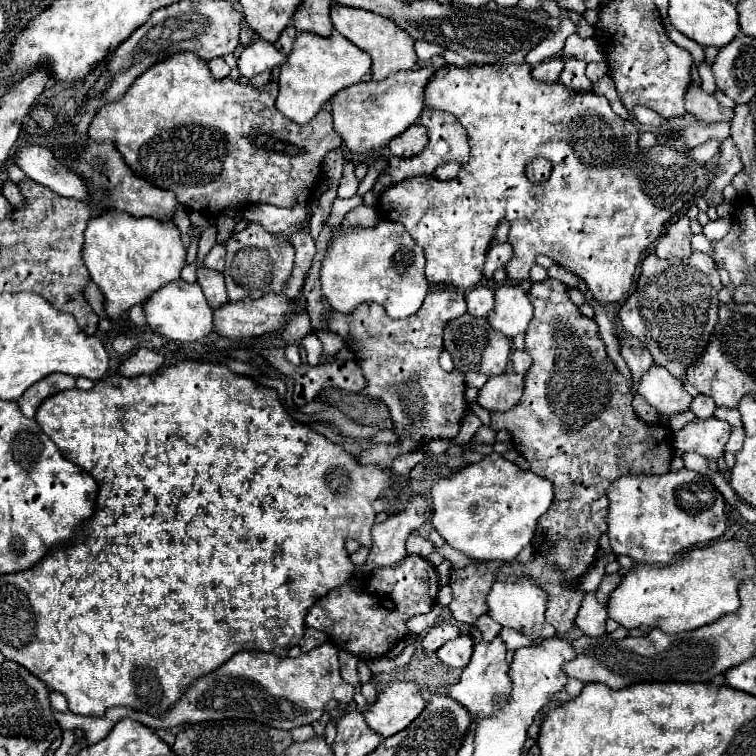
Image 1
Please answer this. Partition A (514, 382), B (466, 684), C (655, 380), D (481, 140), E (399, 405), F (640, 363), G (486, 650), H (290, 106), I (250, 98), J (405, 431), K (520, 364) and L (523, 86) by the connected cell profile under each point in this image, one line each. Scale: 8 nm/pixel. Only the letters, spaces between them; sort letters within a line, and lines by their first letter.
A
B G
C
D L
E J
F
H
I
K

